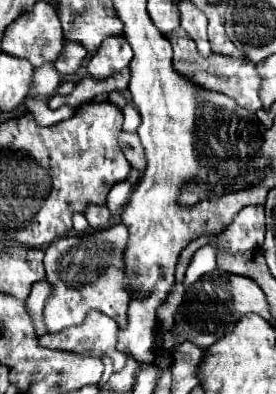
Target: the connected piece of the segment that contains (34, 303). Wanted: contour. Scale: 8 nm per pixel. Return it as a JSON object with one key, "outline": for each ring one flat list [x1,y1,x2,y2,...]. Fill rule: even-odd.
{"outline":[[41,280,33,286,31,296,27,298,27,312,31,314,31,320,35,324,35,336,43,336,45,334,45,322,43,322,43,306,47,302,51,294,51,288,47,284,47,280]]}

